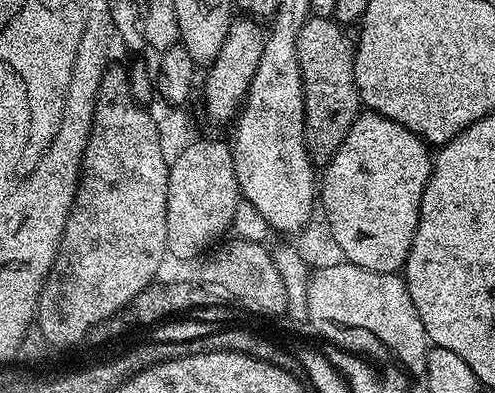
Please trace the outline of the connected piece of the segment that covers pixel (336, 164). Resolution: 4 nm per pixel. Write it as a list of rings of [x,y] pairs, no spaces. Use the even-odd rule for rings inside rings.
[[[370,112],[360,113],[356,118],[353,128],[349,128],[349,132],[345,136],[345,140],[341,140],[341,148],[337,148],[337,152],[331,157],[330,162],[326,163],[324,172],[321,174],[321,210],[327,213],[325,223],[331,230],[334,240],[340,245],[344,259],[351,262],[354,266],[360,266],[366,270],[372,270],[378,274],[394,274],[402,271],[407,265],[407,257],[411,251],[413,244],[413,236],[417,232],[417,224],[419,223],[419,209],[421,208],[421,200],[423,193],[427,187],[427,181],[431,175],[431,167],[433,165],[433,154],[429,149],[428,143],[422,138],[418,138],[413,132],[406,130],[401,124],[397,124],[393,120],[389,120],[380,114]]]

